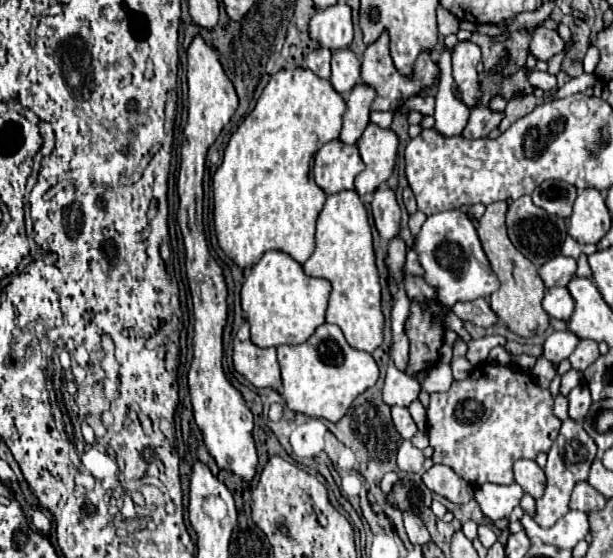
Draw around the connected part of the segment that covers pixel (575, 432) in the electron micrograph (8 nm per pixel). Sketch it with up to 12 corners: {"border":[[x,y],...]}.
{"border":[[565,419],[547,453],[547,489],[535,521],[551,527],[569,511],[597,447]]}

